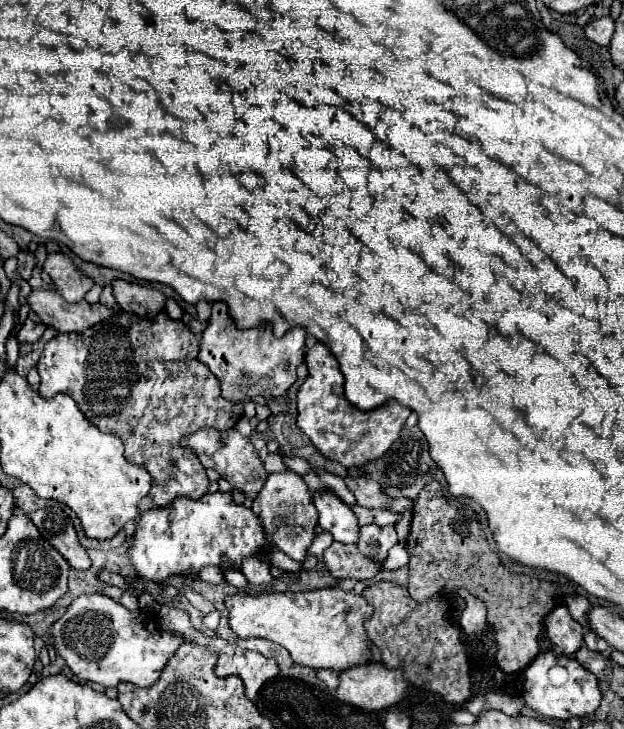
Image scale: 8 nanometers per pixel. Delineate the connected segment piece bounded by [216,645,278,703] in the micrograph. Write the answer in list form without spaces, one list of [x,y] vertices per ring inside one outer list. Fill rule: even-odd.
[[[226,645],[220,651],[216,675],[218,677],[228,677],[228,675],[240,677],[246,685],[246,695],[250,697],[250,701],[256,703],[256,693],[260,691],[260,687],[268,679],[278,675],[278,663],[256,651],[244,651],[236,645],[234,647]]]

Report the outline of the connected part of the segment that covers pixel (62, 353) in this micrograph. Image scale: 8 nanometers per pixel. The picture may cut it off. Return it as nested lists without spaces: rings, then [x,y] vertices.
[[[164,311],[154,319],[154,321],[148,321],[148,319],[140,319],[136,315],[130,315],[130,313],[122,313],[118,315],[112,323],[104,323],[104,325],[96,325],[96,327],[90,327],[86,329],[84,333],[60,333],[56,335],[52,341],[46,343],[44,351],[42,351],[42,357],[40,357],[40,363],[38,363],[38,373],[40,373],[40,395],[46,397],[46,399],[52,399],[54,395],[58,393],[68,393],[80,407],[80,411],[86,415],[86,419],[96,425],[100,431],[104,433],[114,433],[122,439],[124,447],[126,447],[126,457],[134,455],[132,463],[136,465],[144,465],[150,475],[152,475],[152,489],[150,489],[150,497],[152,501],[158,505],[158,507],[168,507],[174,499],[178,497],[188,497],[188,499],[200,499],[202,495],[208,493],[208,487],[210,487],[210,481],[206,477],[206,471],[202,467],[202,463],[198,461],[196,453],[190,451],[190,449],[182,449],[180,441],[192,433],[196,433],[198,429],[204,429],[204,427],[214,427],[218,431],[224,431],[224,429],[230,429],[236,425],[238,421],[238,415],[236,415],[236,407],[240,405],[234,405],[230,401],[226,401],[222,397],[222,391],[220,391],[220,383],[218,379],[214,379],[214,375],[210,373],[210,369],[198,361],[198,339],[194,337],[194,333],[190,331],[188,325],[184,325],[182,321],[174,321],[170,319]]]

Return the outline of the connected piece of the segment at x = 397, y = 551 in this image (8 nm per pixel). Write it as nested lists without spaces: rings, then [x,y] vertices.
[[[398,543],[396,547],[392,547],[392,549],[390,549],[390,555],[388,555],[388,559],[384,561],[382,570],[397,570],[400,569],[400,567],[404,567],[406,563],[408,563],[406,547],[404,547],[404,543]]]

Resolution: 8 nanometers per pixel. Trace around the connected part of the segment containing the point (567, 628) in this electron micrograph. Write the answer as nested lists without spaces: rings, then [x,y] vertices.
[[[558,605],[554,611],[550,611],[550,615],[546,615],[544,629],[548,639],[558,645],[566,657],[572,657],[584,643],[584,627],[570,617],[566,605]]]

